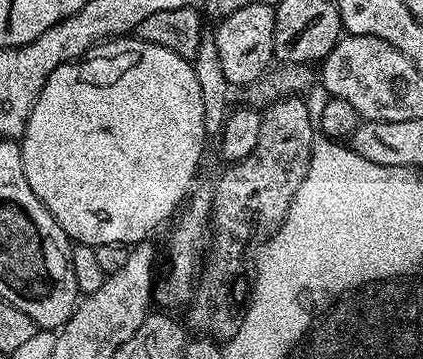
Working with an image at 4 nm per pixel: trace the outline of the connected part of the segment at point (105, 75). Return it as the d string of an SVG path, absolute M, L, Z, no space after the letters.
M128 35L96 45L90 53L86 53L77 61L67 61L49 75L45 87L41 87L37 103L27 120L27 130L23 132L21 138L23 170L25 179L29 179L29 187L33 187L33 195L37 195L41 203L45 203L53 219L57 219L57 223L72 242L90 246L117 243L134 247L146 242L150 238L147 236L162 221L170 222L176 210L184 204L185 198L193 189L191 180L199 169L199 160L203 157L203 144L208 144L208 141L205 107L201 104L201 86L197 83L194 64L188 58L168 51L166 47L161 47L157 43L143 41L137 35Z

